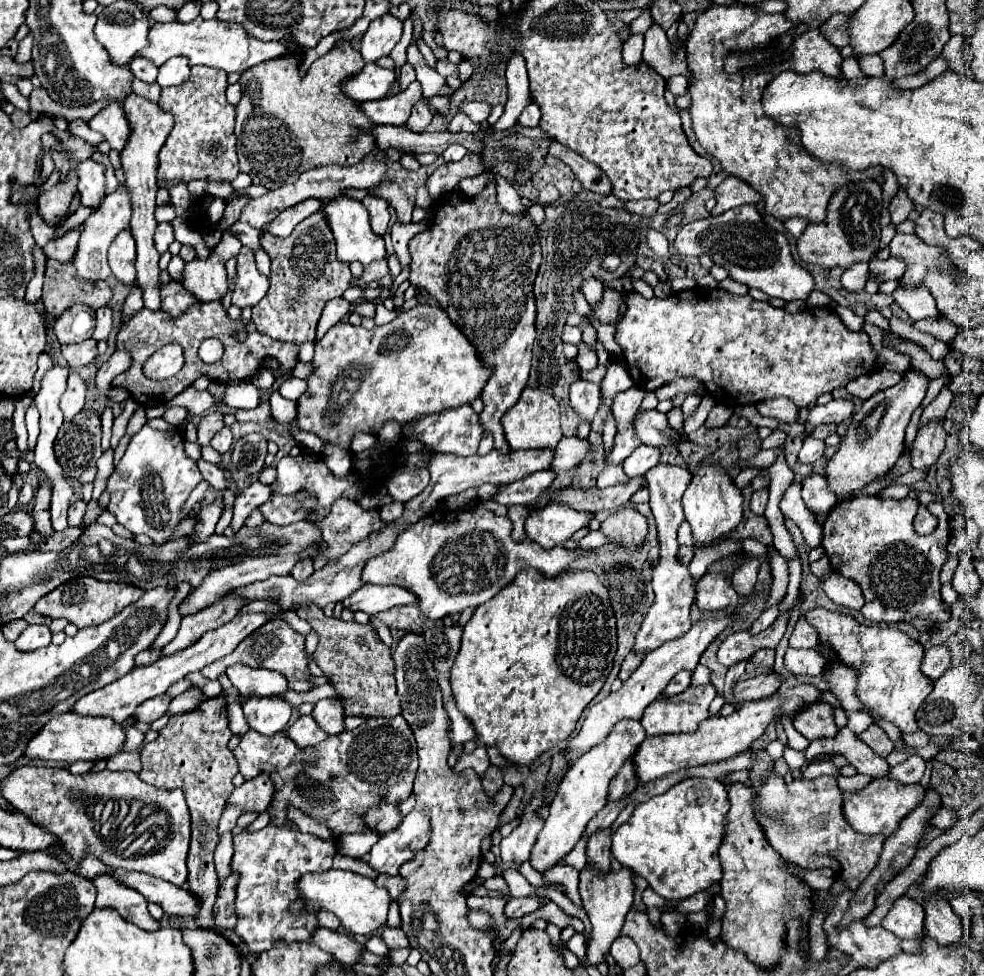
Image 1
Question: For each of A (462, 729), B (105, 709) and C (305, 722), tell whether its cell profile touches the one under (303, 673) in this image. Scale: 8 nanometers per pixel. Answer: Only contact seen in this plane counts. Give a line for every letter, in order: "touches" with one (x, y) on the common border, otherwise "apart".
A: apart
B: touches (236, 646)
C: apart

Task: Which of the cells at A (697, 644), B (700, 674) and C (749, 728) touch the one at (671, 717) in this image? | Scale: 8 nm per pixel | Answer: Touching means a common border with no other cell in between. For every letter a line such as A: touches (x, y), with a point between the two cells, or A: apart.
A: touches (648, 704)
B: touches (701, 684)
C: touches (679, 732)

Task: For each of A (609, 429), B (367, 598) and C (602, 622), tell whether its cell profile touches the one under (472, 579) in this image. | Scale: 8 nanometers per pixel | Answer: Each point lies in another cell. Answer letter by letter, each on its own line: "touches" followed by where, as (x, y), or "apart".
A: apart
B: touches (395, 585)
C: touches (516, 576)

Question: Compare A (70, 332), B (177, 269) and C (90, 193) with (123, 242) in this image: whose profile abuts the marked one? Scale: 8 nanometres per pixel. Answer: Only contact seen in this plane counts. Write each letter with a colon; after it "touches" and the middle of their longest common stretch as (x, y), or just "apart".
A: apart
B: apart
C: apart

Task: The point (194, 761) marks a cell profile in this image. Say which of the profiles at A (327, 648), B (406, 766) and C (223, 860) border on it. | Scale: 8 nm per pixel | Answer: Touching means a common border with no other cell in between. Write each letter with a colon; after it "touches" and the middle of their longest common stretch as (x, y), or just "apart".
A: apart
B: touches (236, 761)
C: touches (214, 862)

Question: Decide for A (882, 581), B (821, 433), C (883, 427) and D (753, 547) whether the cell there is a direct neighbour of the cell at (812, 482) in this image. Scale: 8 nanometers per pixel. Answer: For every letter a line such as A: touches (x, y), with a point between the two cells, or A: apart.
A: touches (833, 507)
B: apart
C: touches (831, 487)
D: apart

